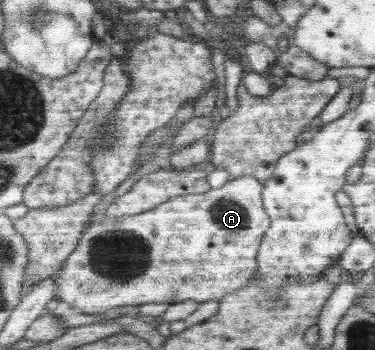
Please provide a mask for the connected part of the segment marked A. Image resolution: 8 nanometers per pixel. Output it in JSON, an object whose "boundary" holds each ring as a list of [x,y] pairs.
{"boundary":[[[242,176],[241,178],[227,181],[221,188],[169,199],[167,202],[162,202],[155,208],[141,214],[125,215],[119,218],[106,215],[91,217],[82,231],[82,236],[78,240],[75,250],[64,260],[62,268],[59,270],[58,279],[55,281],[56,290],[54,290],[54,297],[85,314],[99,314],[106,310],[119,309],[122,306],[133,305],[138,308],[140,305],[149,302],[166,302],[171,305],[185,300],[188,301],[189,299],[198,300],[200,303],[212,300],[219,302],[225,298],[226,294],[244,287],[258,268],[257,253],[264,234],[270,227],[270,218],[263,208],[262,190],[262,184],[254,176]]]}

